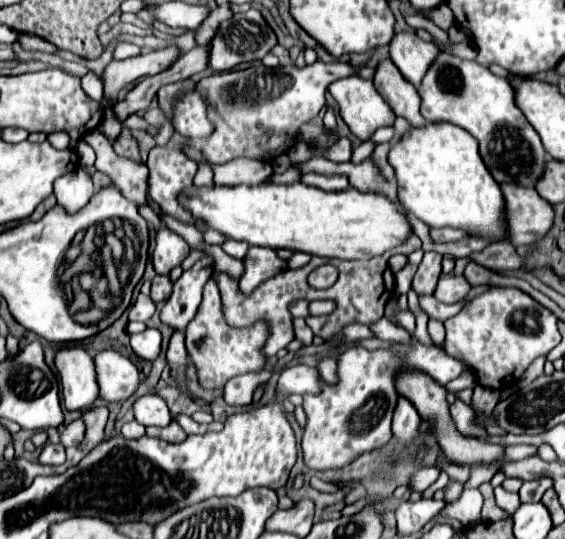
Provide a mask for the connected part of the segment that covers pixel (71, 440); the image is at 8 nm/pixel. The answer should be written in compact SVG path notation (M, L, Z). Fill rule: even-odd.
M74 420L72 424L66 426L66 430L62 432L60 440L62 440L62 446L64 448L70 448L70 446L78 446L82 440L84 440L84 422L82 420Z

